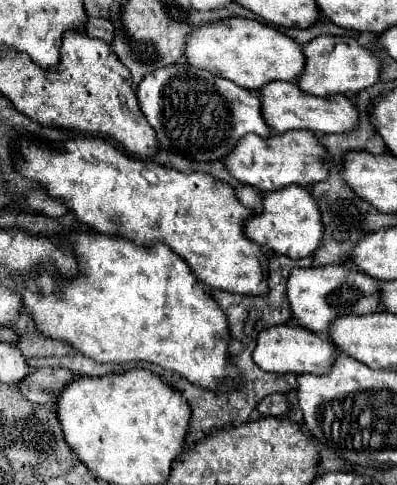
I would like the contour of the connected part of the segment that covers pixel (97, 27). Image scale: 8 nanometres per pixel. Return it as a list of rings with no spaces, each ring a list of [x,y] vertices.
[[[89,17],[85,31],[87,31],[87,35],[91,35],[91,37],[95,37],[95,39],[99,39],[99,41],[107,43],[107,45],[111,45],[111,43],[113,43],[115,29],[113,29],[113,25],[111,25],[111,21],[109,21],[109,19],[103,19],[103,17],[101,17],[101,19]]]

